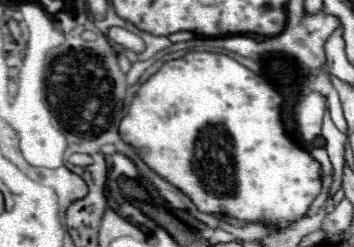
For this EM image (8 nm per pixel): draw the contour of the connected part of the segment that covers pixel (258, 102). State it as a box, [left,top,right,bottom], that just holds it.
[119,52,321,226]

